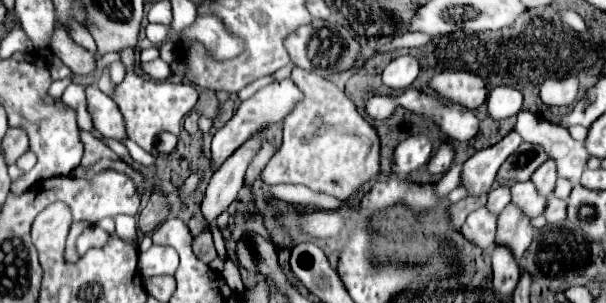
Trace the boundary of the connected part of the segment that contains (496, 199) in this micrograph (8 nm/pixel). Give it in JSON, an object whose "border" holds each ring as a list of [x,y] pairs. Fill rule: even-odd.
{"border":[[[496,188],[488,194],[488,210],[490,212],[502,212],[510,204],[510,188]]]}

